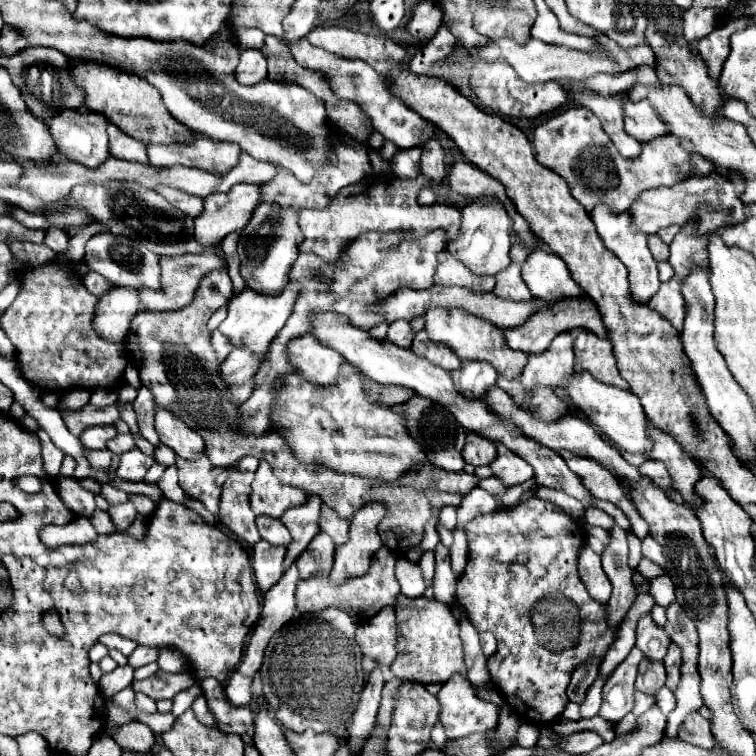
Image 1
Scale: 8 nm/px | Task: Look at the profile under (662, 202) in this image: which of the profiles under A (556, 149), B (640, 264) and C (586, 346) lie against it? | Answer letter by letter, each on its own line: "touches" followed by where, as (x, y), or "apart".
A: touches (654, 188)
B: touches (635, 225)
C: apart

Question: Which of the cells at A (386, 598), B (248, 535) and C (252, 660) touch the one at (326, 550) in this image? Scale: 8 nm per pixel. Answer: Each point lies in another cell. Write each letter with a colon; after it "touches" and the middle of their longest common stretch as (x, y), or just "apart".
A: touches (314, 575)
B: apart
C: touches (298, 570)

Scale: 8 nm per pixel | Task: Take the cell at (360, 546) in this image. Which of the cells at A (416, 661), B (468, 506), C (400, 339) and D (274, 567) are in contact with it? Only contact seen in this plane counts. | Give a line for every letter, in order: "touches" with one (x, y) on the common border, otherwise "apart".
A: apart
B: apart
C: apart
D: apart

